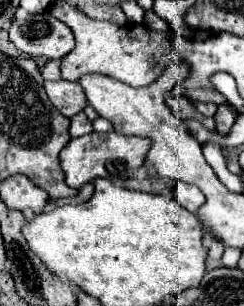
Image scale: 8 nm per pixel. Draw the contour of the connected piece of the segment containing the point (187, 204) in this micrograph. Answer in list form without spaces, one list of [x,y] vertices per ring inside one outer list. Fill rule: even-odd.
[[[178,183],[176,189],[174,189],[174,195],[176,199],[180,201],[180,205],[188,211],[198,211],[202,205],[204,205],[204,195],[198,187],[194,185],[188,185],[188,183]]]

